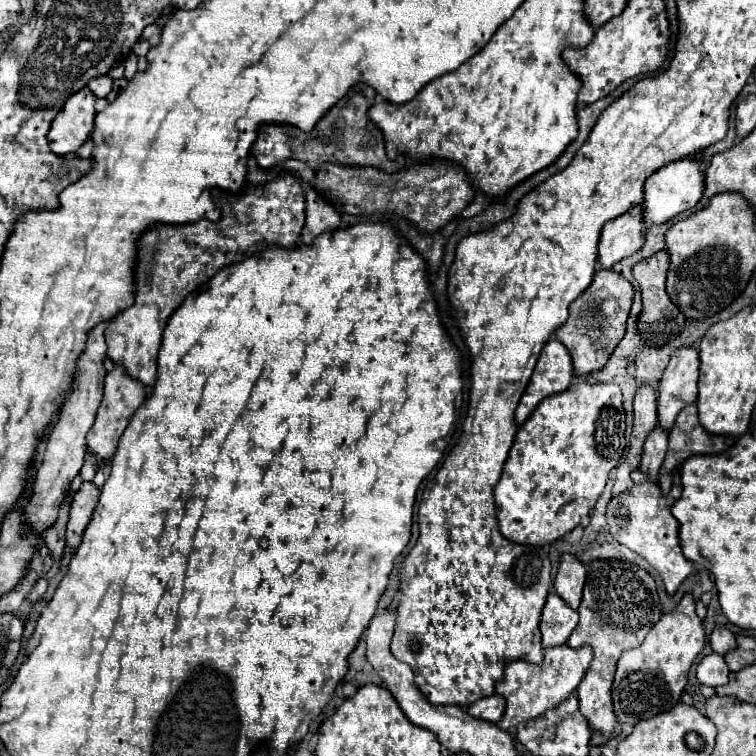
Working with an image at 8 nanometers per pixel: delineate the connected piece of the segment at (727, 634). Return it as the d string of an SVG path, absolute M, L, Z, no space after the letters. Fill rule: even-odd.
M715 627L713 633L709 635L709 645L711 645L713 653L725 655L725 653L729 653L729 651L733 651L737 647L737 641L735 641L735 635L729 629Z

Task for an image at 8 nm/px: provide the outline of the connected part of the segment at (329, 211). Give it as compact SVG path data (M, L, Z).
M307 189L307 223L301 233L301 241L305 245L313 245L313 239L321 233L335 231L341 225L341 215L335 211L333 205L329 205L321 195L317 195L315 189Z

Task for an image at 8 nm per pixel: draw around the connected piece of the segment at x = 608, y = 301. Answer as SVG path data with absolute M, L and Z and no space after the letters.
M599 269L593 283L571 303L569 319L555 331L555 335L569 349L575 375L587 375L603 369L609 355L625 335L625 321L629 317L633 295L633 285L621 273Z

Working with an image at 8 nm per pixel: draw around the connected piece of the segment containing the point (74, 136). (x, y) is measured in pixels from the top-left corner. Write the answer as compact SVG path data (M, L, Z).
M89 87L77 91L63 105L51 123L49 147L55 155L63 157L75 153L91 135L95 119L95 95Z

